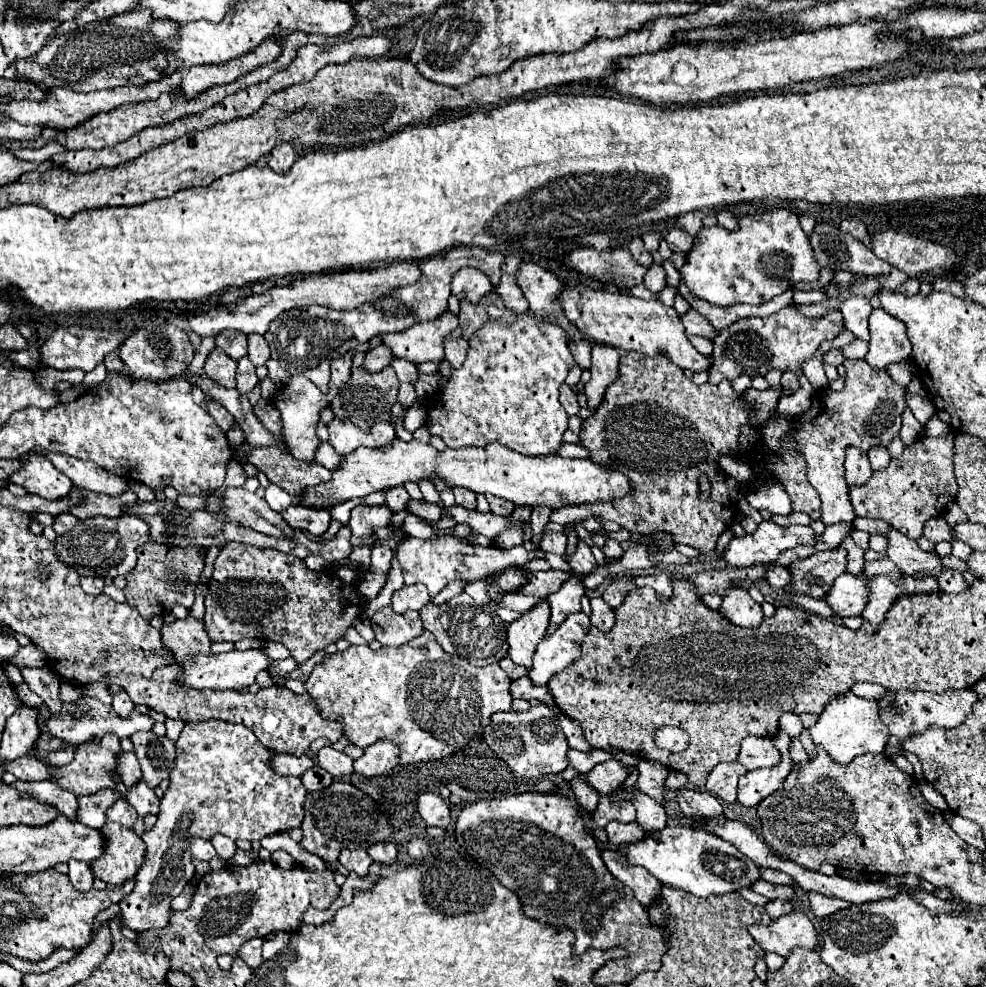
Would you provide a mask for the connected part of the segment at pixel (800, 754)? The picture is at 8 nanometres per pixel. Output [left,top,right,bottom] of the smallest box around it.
[790,738,808,762]

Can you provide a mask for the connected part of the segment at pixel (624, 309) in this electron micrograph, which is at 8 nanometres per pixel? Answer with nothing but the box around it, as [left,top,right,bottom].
[560,284,712,372]

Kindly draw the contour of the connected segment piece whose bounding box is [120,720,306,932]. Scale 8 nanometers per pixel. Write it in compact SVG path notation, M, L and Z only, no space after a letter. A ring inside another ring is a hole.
M224 720L184 724L182 734L176 740L176 764L170 774L170 788L168 792L164 792L164 798L160 800L158 822L150 832L142 834L142 840L146 844L144 866L138 870L134 878L134 890L120 902L120 918L124 928L140 932L160 928L168 922L172 898L178 896L194 876L194 864L190 854L190 840L194 836L212 838L216 834L222 834L232 840L242 838L254 842L262 840L264 836L286 832L300 826L304 818L302 802L306 798L306 788L296 776L280 776L272 772L268 768L270 756L272 752L260 746L260 740L252 734L252 730L240 724L230 724Z

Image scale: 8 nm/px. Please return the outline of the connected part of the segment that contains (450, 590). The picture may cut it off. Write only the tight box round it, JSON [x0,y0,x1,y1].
[431,581,466,604]

